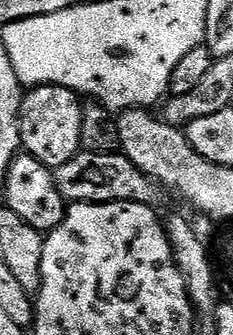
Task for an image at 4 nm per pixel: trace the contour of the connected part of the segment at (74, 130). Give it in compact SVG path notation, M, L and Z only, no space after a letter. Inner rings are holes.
M38 85L29 88L24 95L24 102L20 108L20 143L25 154L33 156L42 162L48 169L55 171L62 167L62 163L70 163L74 155L81 152L80 140L82 139L82 101L71 89L61 85Z

